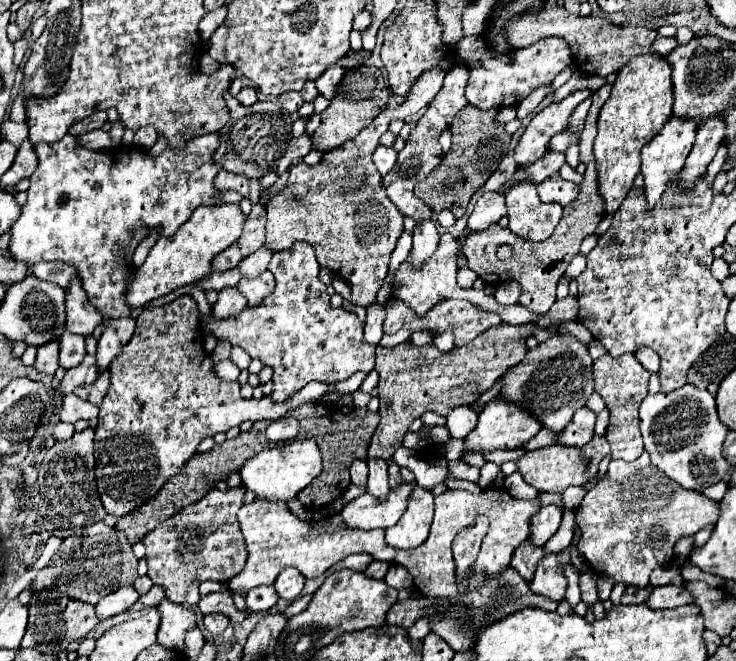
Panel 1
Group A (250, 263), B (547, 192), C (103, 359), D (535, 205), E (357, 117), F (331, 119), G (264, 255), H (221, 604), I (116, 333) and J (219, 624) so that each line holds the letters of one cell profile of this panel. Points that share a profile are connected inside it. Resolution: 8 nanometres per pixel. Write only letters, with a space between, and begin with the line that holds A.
A G
B
C I
D
E F
H
J

